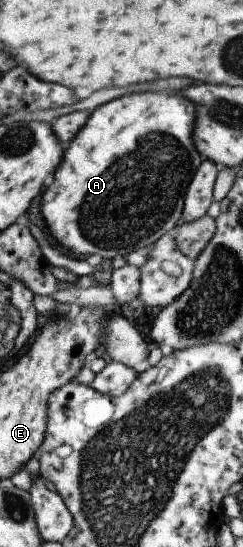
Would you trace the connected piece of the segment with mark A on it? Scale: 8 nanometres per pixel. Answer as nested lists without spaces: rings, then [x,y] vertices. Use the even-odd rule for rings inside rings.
[[[139,92],[131,94],[119,100],[113,100],[97,112],[93,112],[89,122],[81,128],[81,132],[65,147],[66,152],[63,162],[53,174],[52,182],[49,188],[42,194],[40,210],[43,212],[43,220],[52,236],[62,243],[65,249],[75,254],[97,254],[103,259],[112,260],[117,256],[127,256],[141,248],[153,246],[157,240],[161,240],[169,230],[177,227],[184,218],[186,196],[190,189],[190,184],[199,170],[204,157],[197,148],[193,134],[196,131],[197,124],[197,105],[192,100],[187,100],[181,94],[167,94],[167,92]]]

